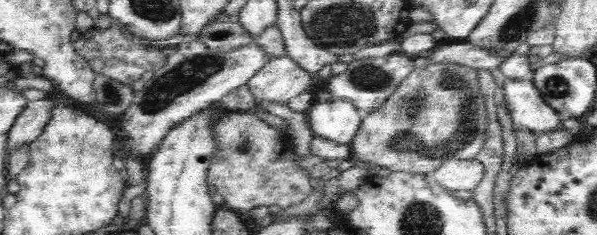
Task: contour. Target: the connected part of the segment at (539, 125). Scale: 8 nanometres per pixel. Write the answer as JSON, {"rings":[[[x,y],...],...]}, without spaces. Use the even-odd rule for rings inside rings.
{"rings":[[[528,74],[522,80],[506,79],[503,94],[516,130],[530,130],[530,133],[538,136],[552,134],[562,128],[562,118],[558,112],[548,106],[535,88],[533,74]]]}

